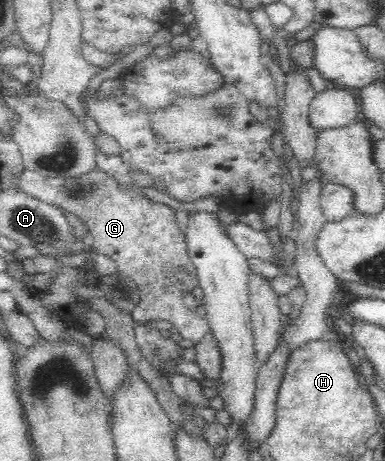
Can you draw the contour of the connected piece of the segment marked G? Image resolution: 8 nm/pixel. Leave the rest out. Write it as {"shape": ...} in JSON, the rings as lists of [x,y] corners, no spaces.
{"shape":[[[98,166],[85,172],[82,176],[74,175],[72,177],[48,176],[26,170],[22,174],[22,178],[18,180],[18,185],[20,185],[20,190],[30,196],[53,204],[67,214],[72,214],[80,219],[86,224],[88,232],[92,235],[93,244],[90,249],[98,252],[98,254],[111,257],[117,262],[118,270],[136,280],[138,287],[140,287],[142,302],[131,314],[134,321],[168,320],[174,324],[174,329],[180,338],[192,342],[194,346],[207,332],[212,331],[206,318],[200,318],[196,311],[190,312],[184,304],[184,296],[190,294],[194,288],[198,288],[200,281],[198,281],[196,274],[196,265],[189,258],[186,239],[184,239],[184,234],[178,226],[176,210],[172,206],[152,200],[134,180],[129,183],[120,180]]]}

